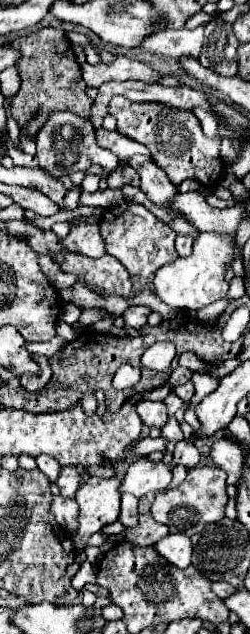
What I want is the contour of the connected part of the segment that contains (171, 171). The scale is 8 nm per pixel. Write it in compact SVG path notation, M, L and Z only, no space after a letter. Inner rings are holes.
M115 95L111 99L111 103L109 103L109 115L113 115L117 119L117 131L121 135L125 135L125 137L129 137L129 139L133 139L137 143L143 143L151 151L153 161L159 167L165 167L165 171L167 171L167 175L169 175L173 185L179 185L185 179L197 179L201 185L209 187L209 185L215 185L219 181L219 177L223 175L225 165L223 165L223 159L219 157L221 139L219 137L215 137L215 139L205 137L197 117L191 111L173 109L173 107L163 105L163 103L135 103L135 101L129 101L123 95Z

